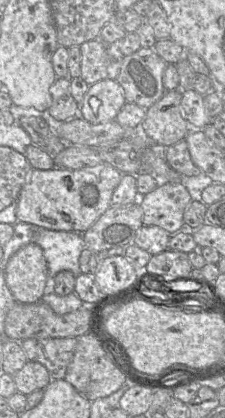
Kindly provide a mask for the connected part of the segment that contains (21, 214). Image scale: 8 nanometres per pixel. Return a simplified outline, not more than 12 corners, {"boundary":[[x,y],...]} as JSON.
{"boundary":[[105,163],[32,169],[19,222],[84,233],[122,175]]}

